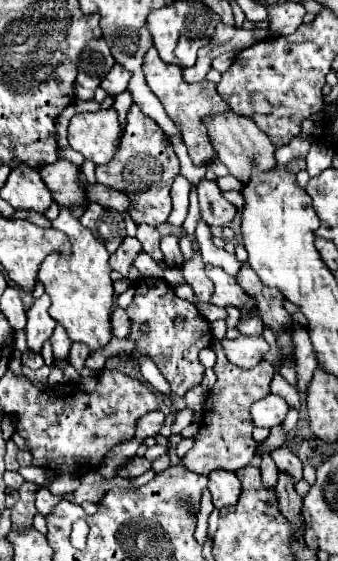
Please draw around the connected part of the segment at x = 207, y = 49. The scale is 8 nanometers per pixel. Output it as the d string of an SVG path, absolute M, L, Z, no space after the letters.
M218 24L210 42L198 50L196 64L192 68L184 70L186 82L200 82L208 74L208 70L212 66L212 60L216 56L226 54L226 52L236 52L238 54L240 50L248 48L250 44L256 44L258 40L264 40L266 36L268 36L268 32L260 30L260 28L246 30L246 28L234 28L234 26Z

